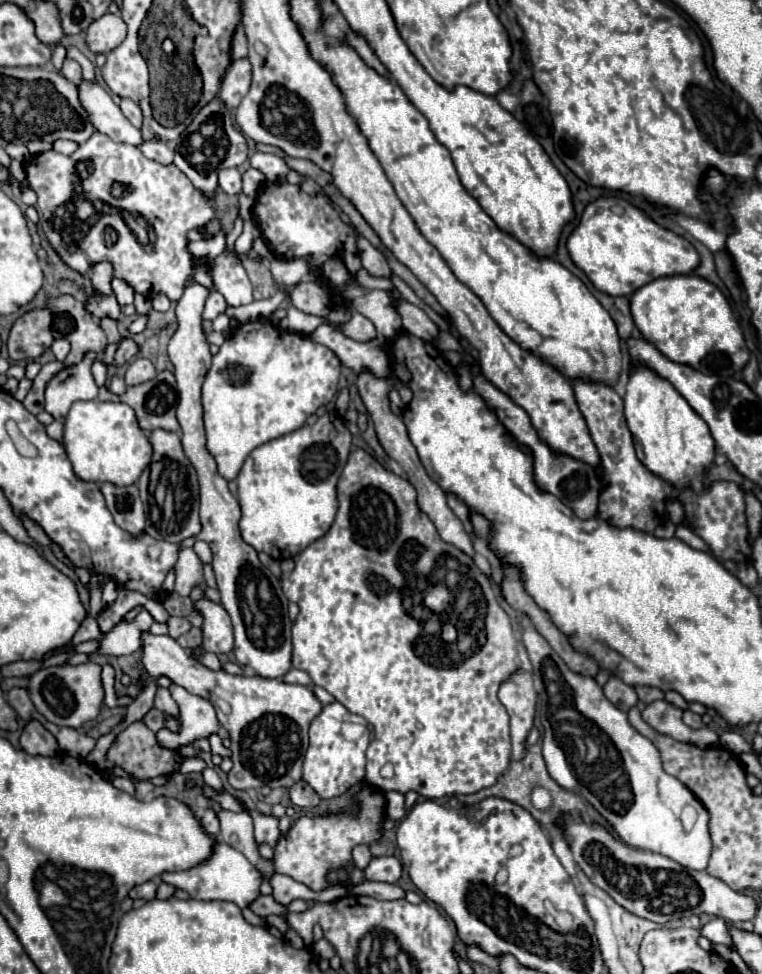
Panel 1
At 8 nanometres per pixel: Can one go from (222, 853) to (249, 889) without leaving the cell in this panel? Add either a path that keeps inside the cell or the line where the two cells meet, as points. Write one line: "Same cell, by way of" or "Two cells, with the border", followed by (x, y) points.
Same cell, by way of (237, 871)

